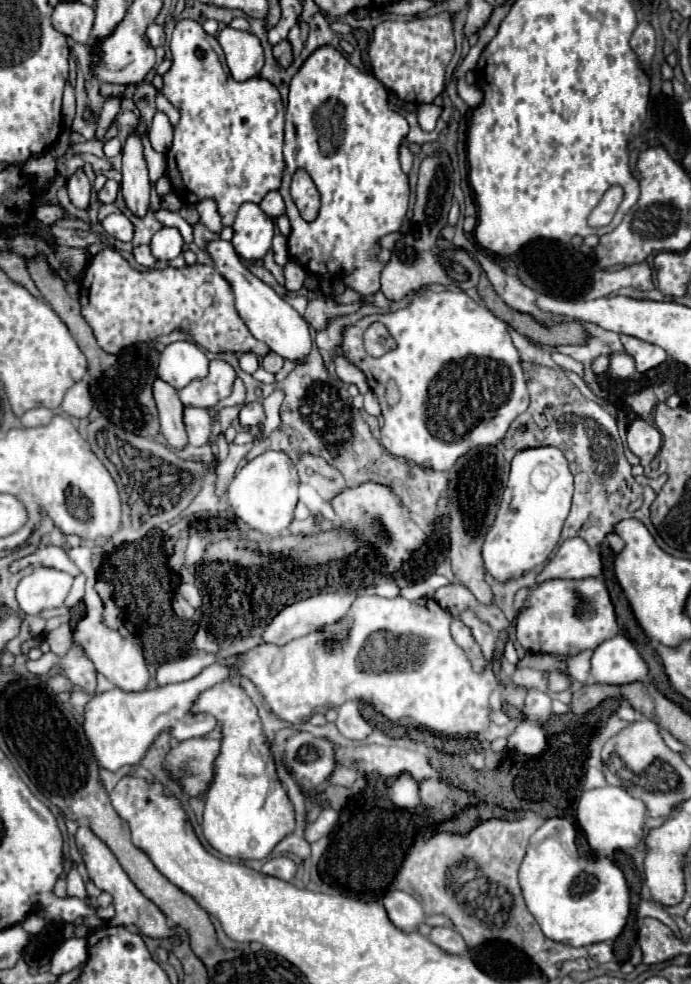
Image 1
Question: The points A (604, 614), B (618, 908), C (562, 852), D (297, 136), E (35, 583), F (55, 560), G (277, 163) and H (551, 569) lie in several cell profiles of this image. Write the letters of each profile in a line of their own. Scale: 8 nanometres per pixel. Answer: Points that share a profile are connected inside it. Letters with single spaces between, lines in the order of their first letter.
A
B C
D
E
F
G
H

